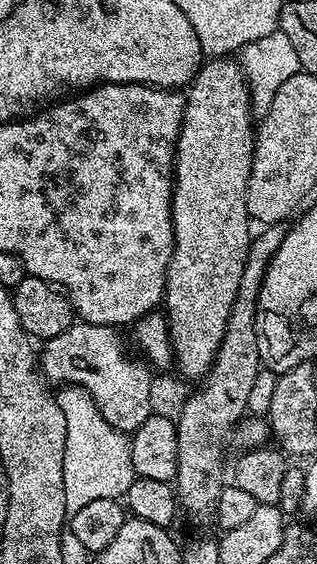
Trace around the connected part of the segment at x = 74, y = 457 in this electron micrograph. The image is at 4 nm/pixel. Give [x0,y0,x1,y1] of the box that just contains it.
[55,385,138,516]

